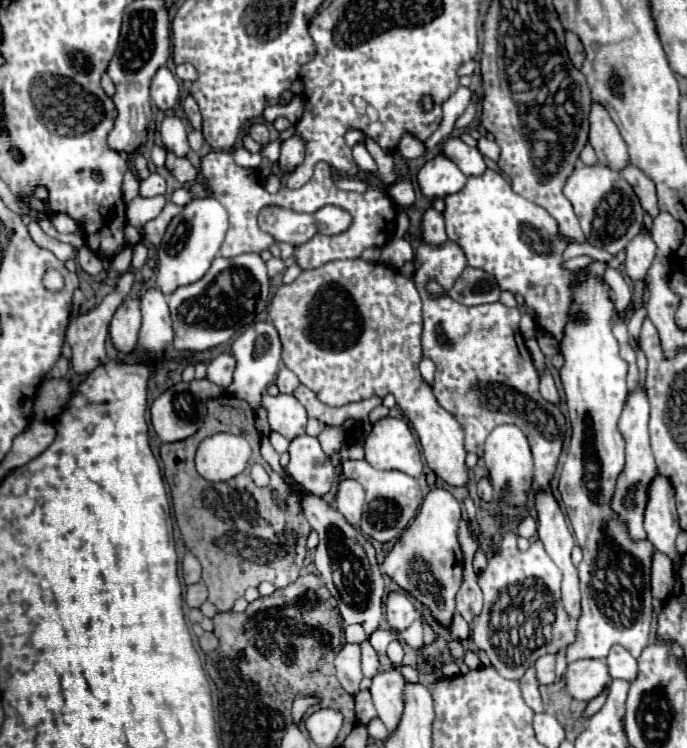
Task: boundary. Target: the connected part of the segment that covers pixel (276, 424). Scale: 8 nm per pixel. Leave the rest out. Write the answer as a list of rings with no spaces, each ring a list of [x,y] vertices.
[[[263,395],[263,407],[269,413],[271,431],[281,433],[287,439],[299,437],[305,433],[307,413],[305,407],[293,395]]]

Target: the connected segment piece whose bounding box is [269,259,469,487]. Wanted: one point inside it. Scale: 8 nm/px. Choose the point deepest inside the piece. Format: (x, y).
(350, 330)

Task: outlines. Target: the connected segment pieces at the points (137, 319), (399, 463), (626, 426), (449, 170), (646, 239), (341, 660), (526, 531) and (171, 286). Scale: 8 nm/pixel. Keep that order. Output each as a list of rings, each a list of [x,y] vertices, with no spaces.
[[[129,297],[111,319],[109,335],[119,351],[133,351],[137,347],[137,333],[141,329],[141,301]]]
[[[383,417],[373,425],[365,443],[365,461],[375,469],[397,469],[411,477],[423,473],[417,441],[403,419]]]
[[[635,387],[633,393],[629,395],[627,405],[623,409],[623,415],[619,419],[619,431],[623,435],[623,439],[625,439],[625,467],[617,477],[617,485],[615,485],[613,497],[609,501],[611,511],[625,525],[627,535],[633,541],[647,539],[645,529],[643,529],[643,513],[645,513],[645,507],[647,507],[647,501],[649,501],[649,487],[651,487],[653,479],[657,477],[657,467],[655,467],[653,453],[651,453],[651,447],[649,447],[647,421],[649,421],[647,397],[639,387]]]
[[[443,155],[433,157],[433,161],[427,161],[417,175],[421,193],[429,199],[433,199],[433,197],[443,199],[447,195],[453,195],[463,189],[465,181],[467,181],[467,177],[457,169],[457,165],[453,165]]]
[[[637,235],[629,245],[627,245],[627,259],[625,259],[625,273],[637,281],[645,279],[649,267],[653,265],[655,251],[657,247],[653,245],[653,239],[649,235]]]
[[[345,645],[335,659],[335,669],[337,669],[337,679],[341,687],[347,693],[355,695],[359,691],[359,681],[363,679],[359,645]]]
[[[525,517],[517,527],[517,535],[525,537],[525,539],[531,539],[535,535],[535,531],[537,531],[537,521],[533,517]]]
[[[213,197],[193,199],[183,207],[183,211],[169,223],[157,251],[157,287],[163,295],[171,295],[175,289],[199,281],[209,271],[225,239],[227,227],[225,207]]]

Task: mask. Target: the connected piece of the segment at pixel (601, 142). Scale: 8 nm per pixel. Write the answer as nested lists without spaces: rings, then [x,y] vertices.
[[[593,103],[589,111],[589,143],[593,145],[599,163],[621,171],[629,161],[627,145],[601,103]]]

